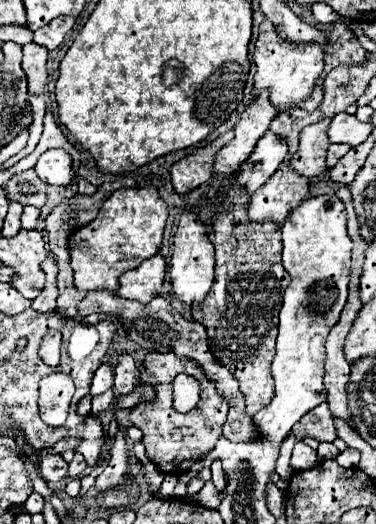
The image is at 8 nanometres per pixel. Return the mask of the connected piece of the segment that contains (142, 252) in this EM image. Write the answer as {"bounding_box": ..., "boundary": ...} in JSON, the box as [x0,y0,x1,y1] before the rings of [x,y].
{"bounding_box":[67,186,167,292],"boundary":[[[143,186],[143,188],[121,188],[113,192],[101,206],[99,214],[95,220],[89,224],[81,226],[75,230],[67,242],[69,254],[71,254],[71,268],[75,274],[75,288],[83,292],[93,292],[93,290],[109,290],[117,292],[119,288],[119,276],[127,270],[133,270],[135,266],[141,264],[143,258],[151,258],[159,252],[161,238],[163,238],[163,228],[167,222],[167,204],[161,200],[159,192],[155,186]]]}

